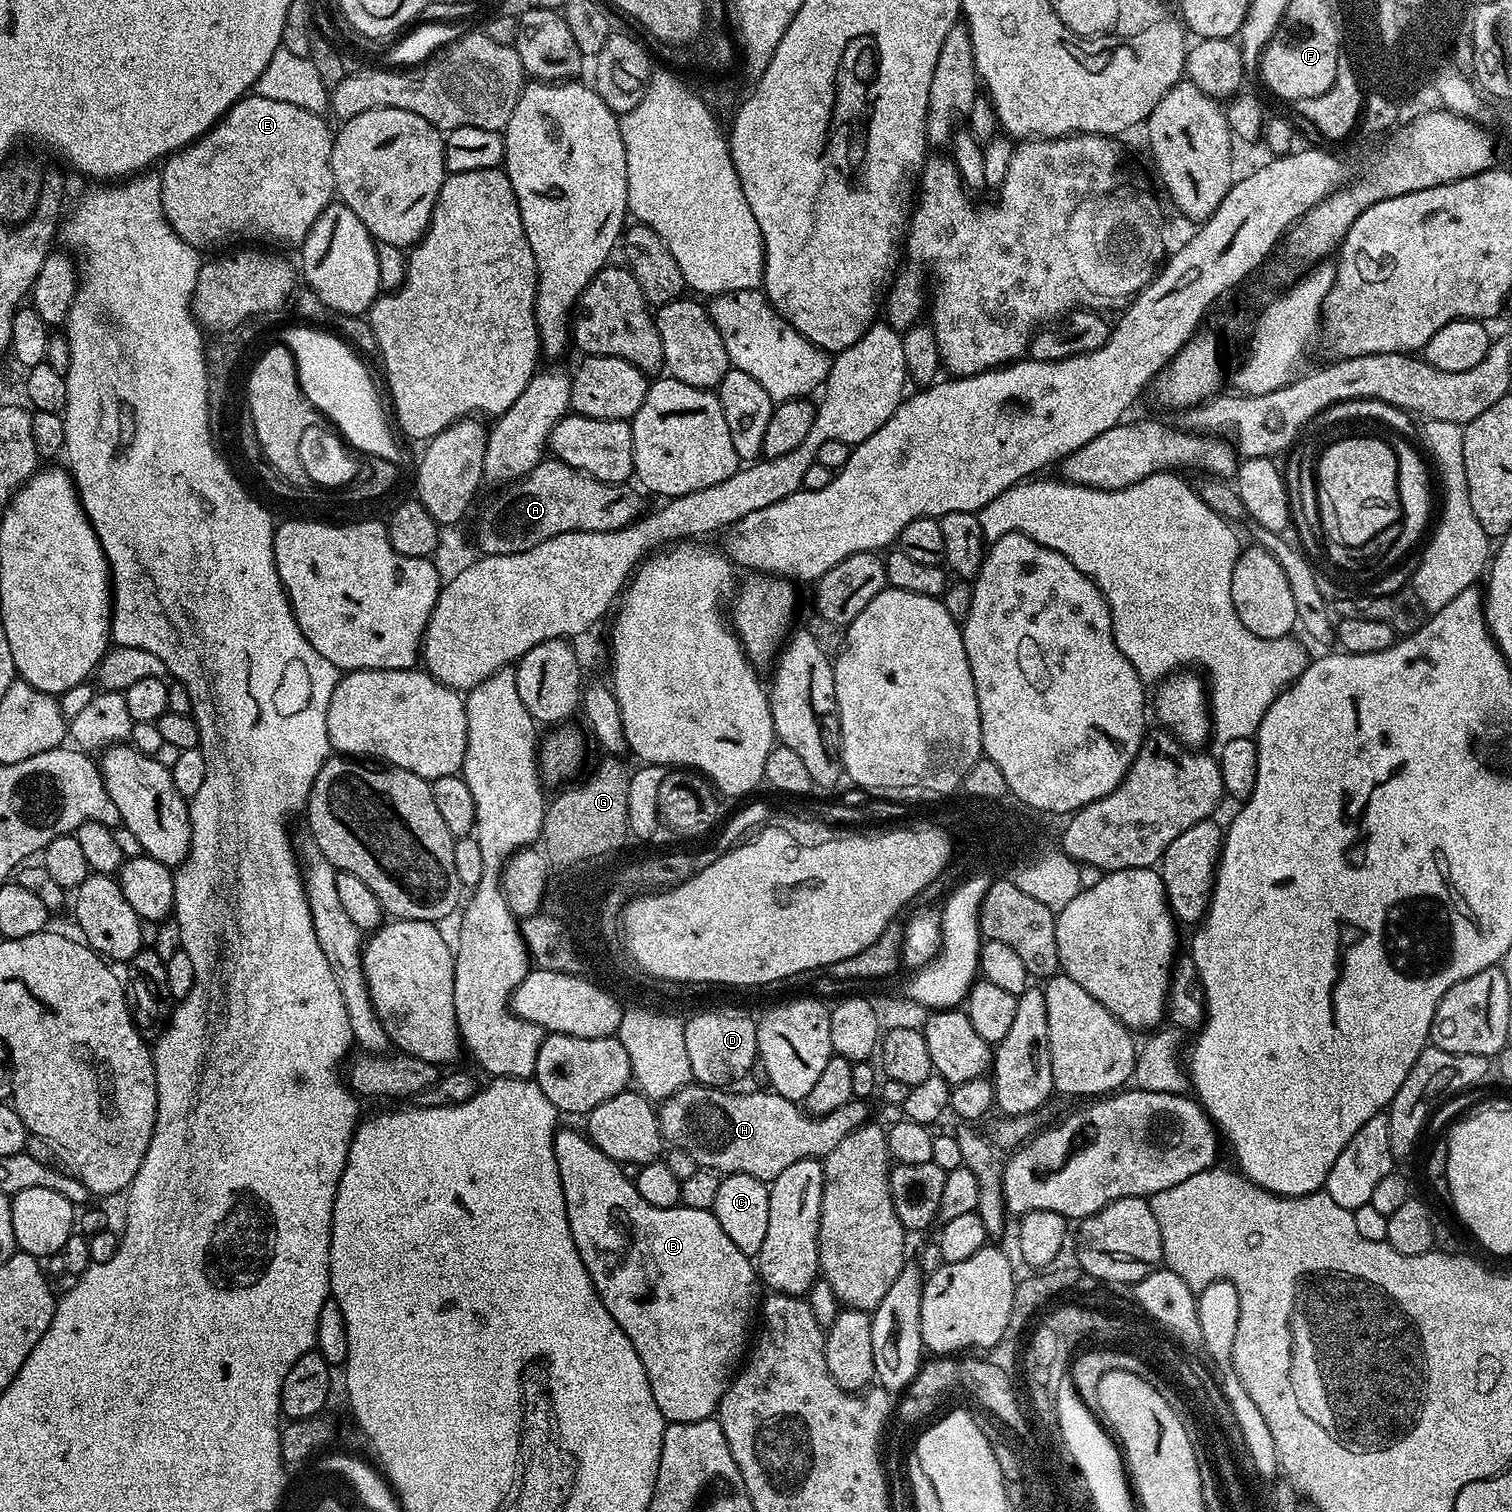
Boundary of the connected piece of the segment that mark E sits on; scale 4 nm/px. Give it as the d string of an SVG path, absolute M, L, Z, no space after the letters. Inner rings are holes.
M249 94L239 100L219 122L213 126L204 136L199 136L192 144L180 151L172 153L163 161L164 172L159 173L160 197L162 198L162 210L175 230L185 242L198 250L205 250L211 244L232 244L228 246L240 246L243 240L261 240L261 245L293 244L299 246L304 243L310 226L326 210L328 204L333 203L336 196L336 183L332 173L332 142L334 139L333 129L328 129L323 115L302 110L302 106L290 106L290 102L273 102L271 98L262 98L255 94Z

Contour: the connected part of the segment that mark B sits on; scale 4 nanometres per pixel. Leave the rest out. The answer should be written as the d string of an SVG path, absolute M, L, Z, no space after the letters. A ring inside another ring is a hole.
M580 1134L576 1140L576 1160L558 1159L558 1170L574 1246L606 1310L610 1310L614 1322L622 1326L626 1338L638 1350L658 1410L662 1410L668 1424L715 1417L724 1391L749 1347L748 1327L752 1324L752 1315L758 1312L758 1272L753 1261L730 1242L712 1211L650 1206L638 1194L630 1176L624 1173L627 1171L602 1154L587 1135Z

